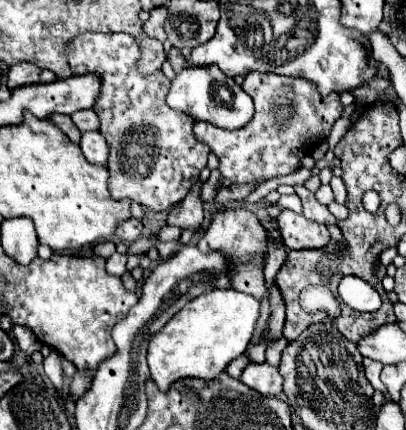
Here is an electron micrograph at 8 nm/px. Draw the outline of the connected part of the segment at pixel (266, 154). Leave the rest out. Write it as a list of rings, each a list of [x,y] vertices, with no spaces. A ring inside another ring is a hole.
[[[250,72],[242,84],[244,92],[248,92],[254,100],[256,112],[254,118],[240,130],[224,130],[216,128],[208,122],[194,122],[194,134],[198,140],[210,146],[210,150],[218,156],[224,178],[234,178],[238,184],[254,182],[258,178],[274,178],[284,176],[300,168],[300,160],[310,148],[310,138],[316,138],[316,144],[326,140],[332,124],[340,118],[344,106],[338,100],[338,94],[320,96],[316,86],[304,78],[286,78],[278,74],[262,74]],[[278,96],[286,96],[290,118],[276,118]]]

